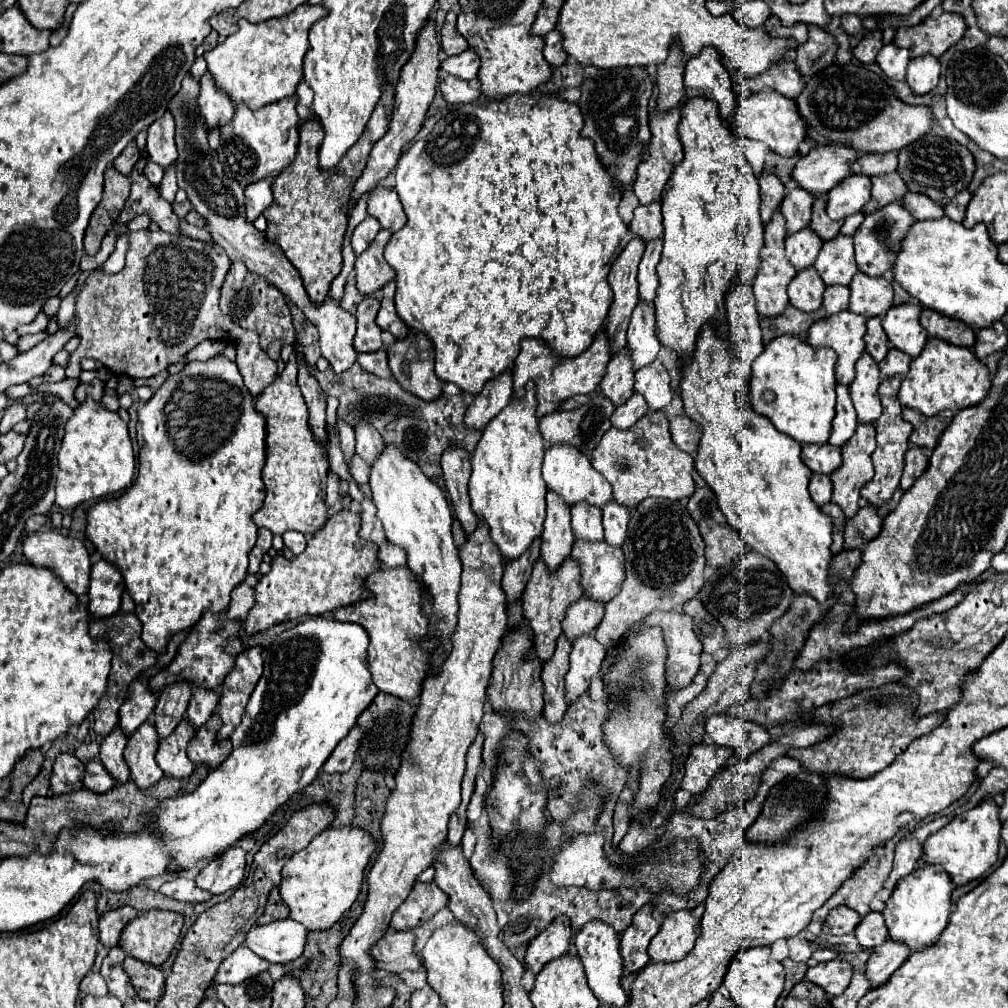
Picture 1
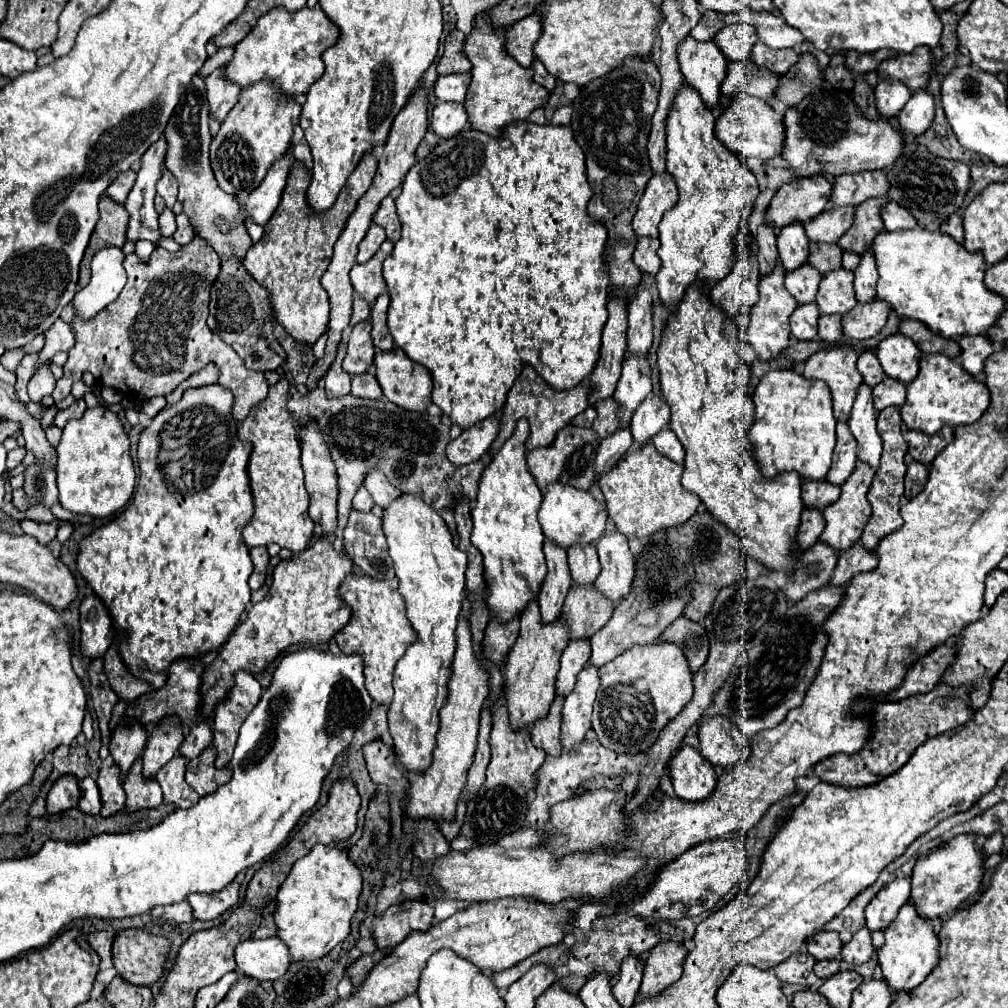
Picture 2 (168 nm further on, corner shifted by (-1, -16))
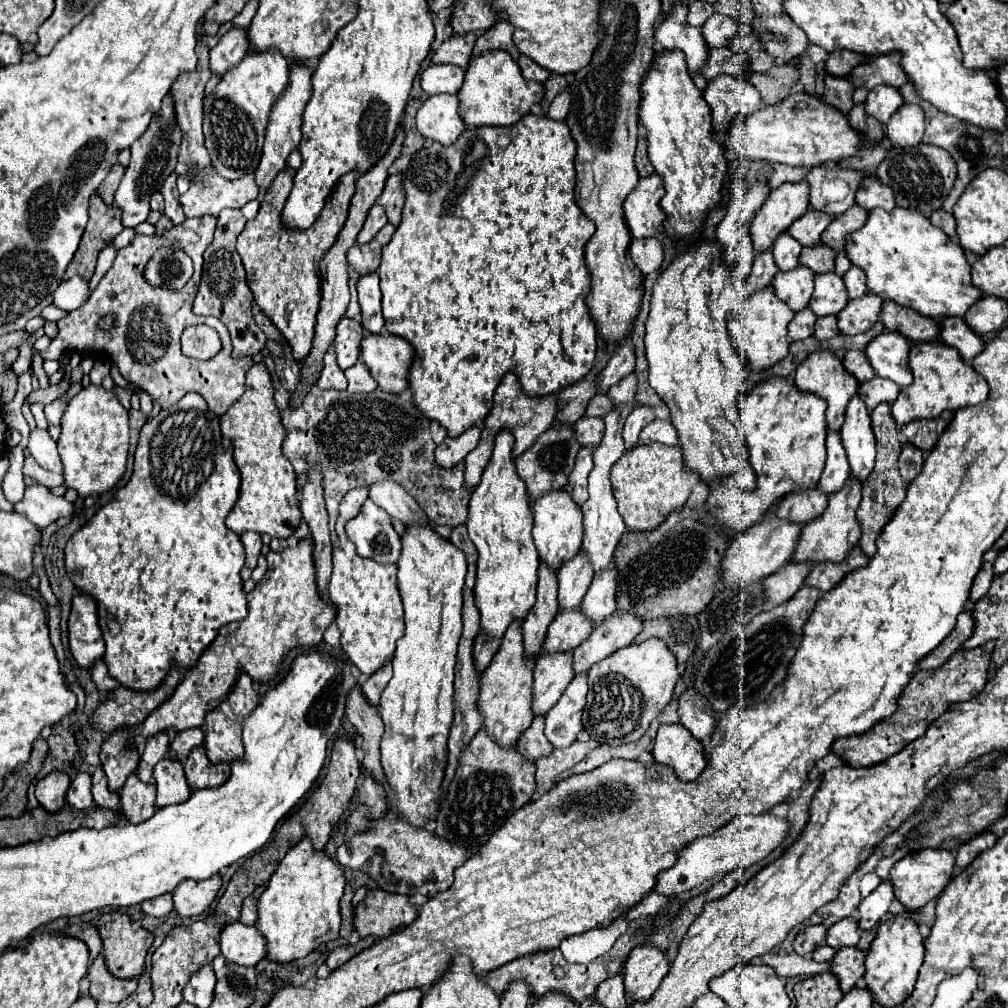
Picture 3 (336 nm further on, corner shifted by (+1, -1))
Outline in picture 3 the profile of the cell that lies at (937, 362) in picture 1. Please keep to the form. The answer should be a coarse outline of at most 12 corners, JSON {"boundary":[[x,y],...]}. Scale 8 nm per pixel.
{"boundary":[[913,343],[897,425],[979,405],[987,381],[945,343]]}

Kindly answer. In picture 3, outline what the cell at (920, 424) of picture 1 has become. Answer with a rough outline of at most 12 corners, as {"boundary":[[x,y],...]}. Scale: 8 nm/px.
{"boundary":[[915,419],[901,427],[909,443],[933,449],[947,421]]}

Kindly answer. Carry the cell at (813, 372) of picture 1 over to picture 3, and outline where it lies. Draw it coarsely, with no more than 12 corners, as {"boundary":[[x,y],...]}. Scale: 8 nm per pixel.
{"boundary":[[785,377],[737,399],[757,473],[709,485],[709,511],[737,533],[783,495],[805,525],[829,497],[825,401]]}

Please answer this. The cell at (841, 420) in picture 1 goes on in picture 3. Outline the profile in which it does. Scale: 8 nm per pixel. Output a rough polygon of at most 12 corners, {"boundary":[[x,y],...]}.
{"boundary":[[839,431],[827,433],[827,463],[819,489],[833,493],[849,477]]}

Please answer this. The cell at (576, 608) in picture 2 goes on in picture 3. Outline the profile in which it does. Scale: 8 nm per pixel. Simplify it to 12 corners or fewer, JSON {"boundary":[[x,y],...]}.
{"boundary":[[559,609],[545,653],[571,651],[593,631],[577,609]]}

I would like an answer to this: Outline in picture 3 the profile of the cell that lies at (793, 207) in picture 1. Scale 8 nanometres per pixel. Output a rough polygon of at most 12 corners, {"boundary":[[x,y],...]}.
{"boundary":[[789,233],[773,243],[773,257],[781,271],[797,267],[801,243]]}

